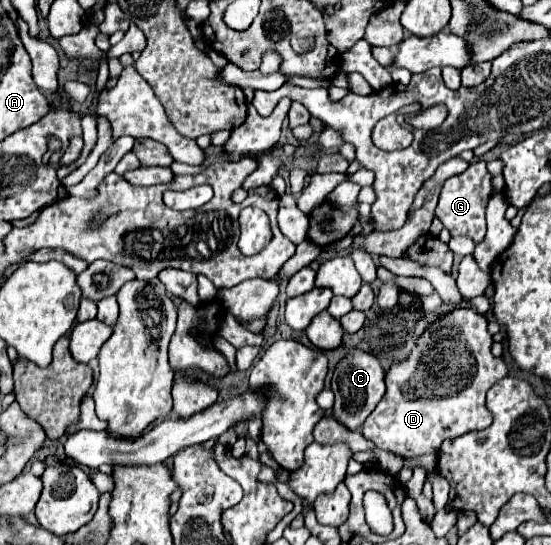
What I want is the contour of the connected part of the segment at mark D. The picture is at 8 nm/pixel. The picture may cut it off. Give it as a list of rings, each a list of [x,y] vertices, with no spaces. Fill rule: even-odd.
[[[455,305],[419,335],[413,351],[403,361],[391,365],[385,375],[387,393],[367,417],[363,435],[377,449],[413,459],[437,453],[445,439],[487,429],[493,423],[493,415],[485,405],[485,393],[507,377],[507,365],[491,353],[491,345],[487,317],[469,305]]]

